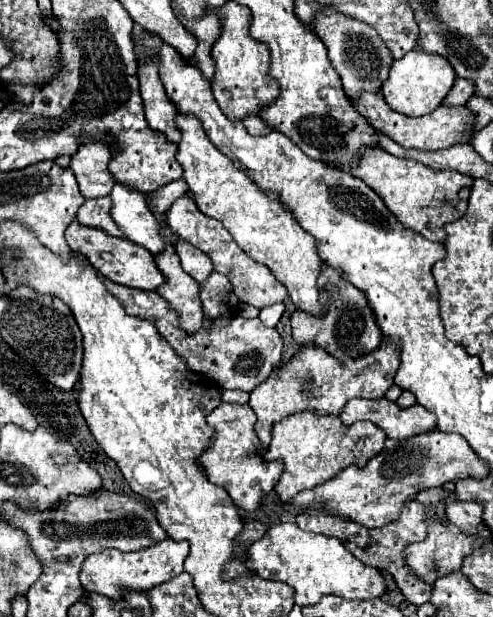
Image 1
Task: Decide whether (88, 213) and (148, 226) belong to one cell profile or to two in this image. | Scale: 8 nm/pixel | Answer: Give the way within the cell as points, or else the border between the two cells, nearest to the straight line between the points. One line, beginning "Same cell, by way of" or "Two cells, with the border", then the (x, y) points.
Two cells, with the border (108, 196), (111, 199), (111, 218), (117, 225), (117, 228), (124, 234), (124, 237)

